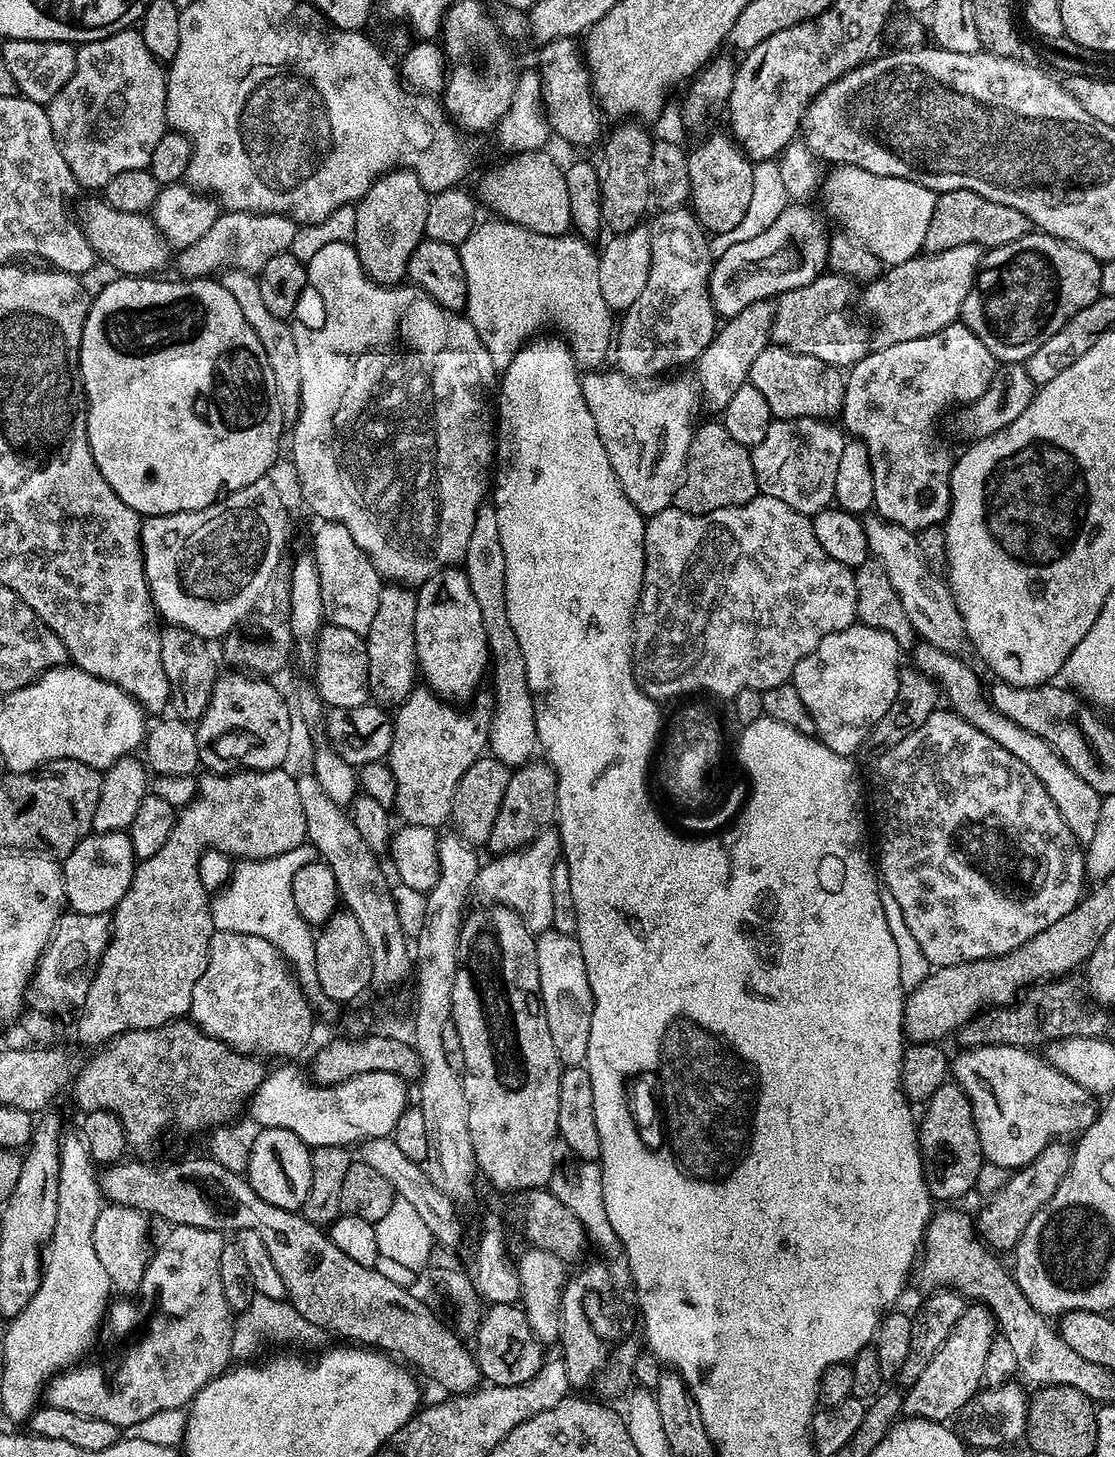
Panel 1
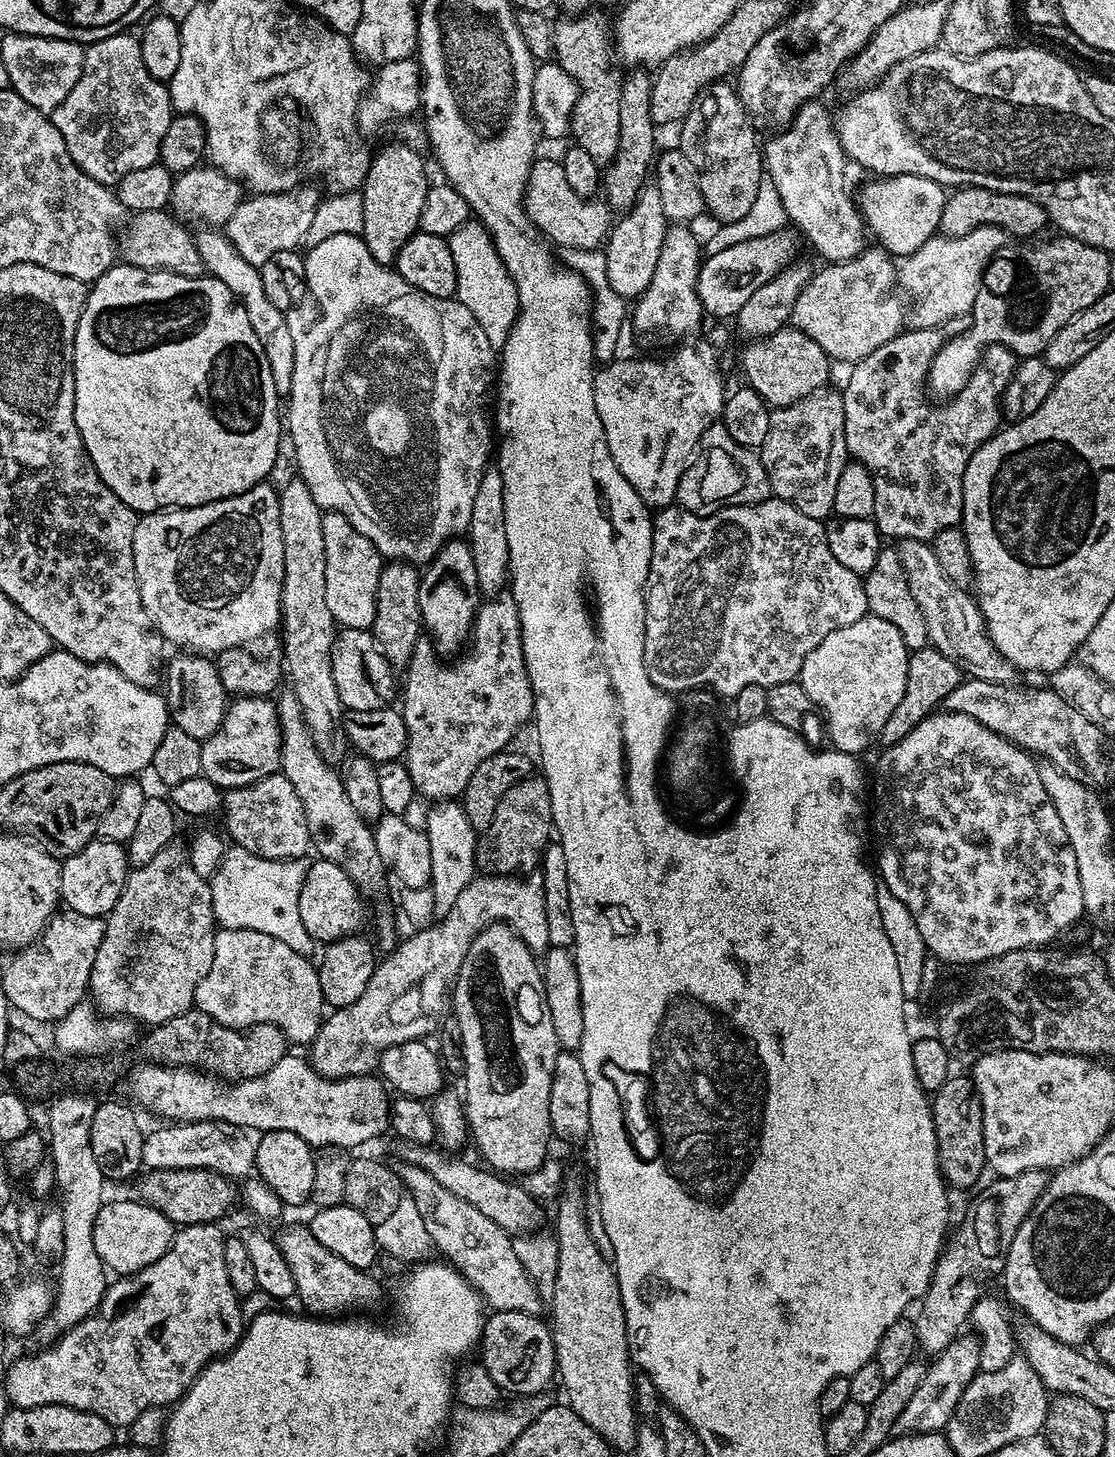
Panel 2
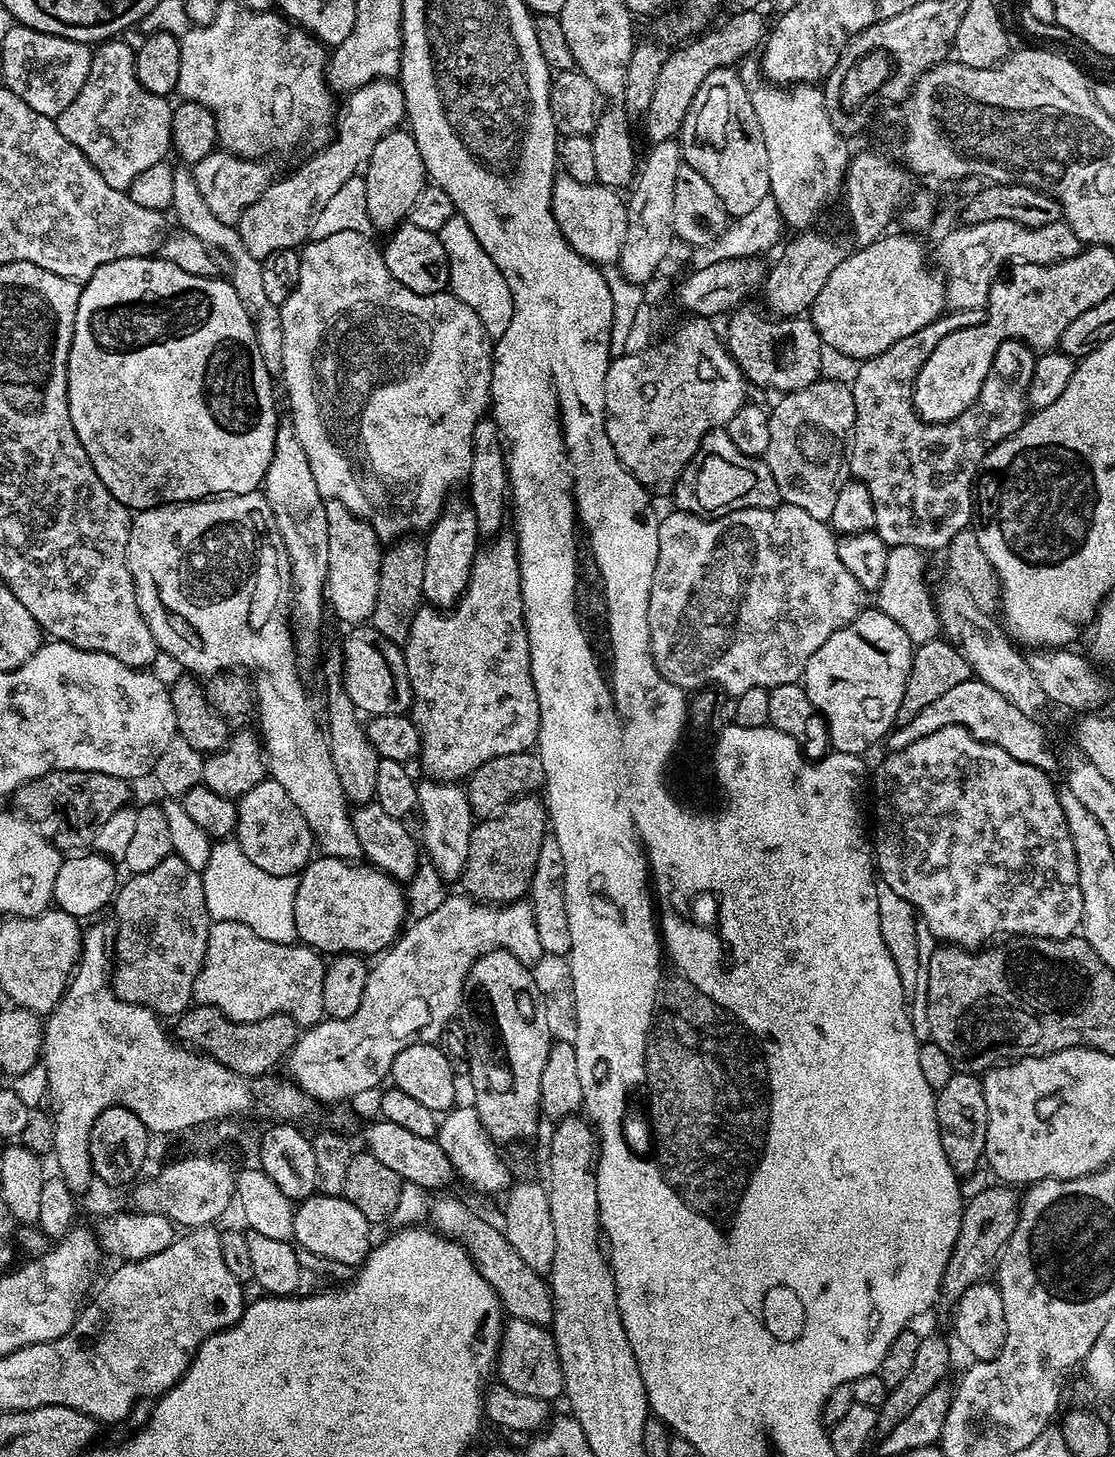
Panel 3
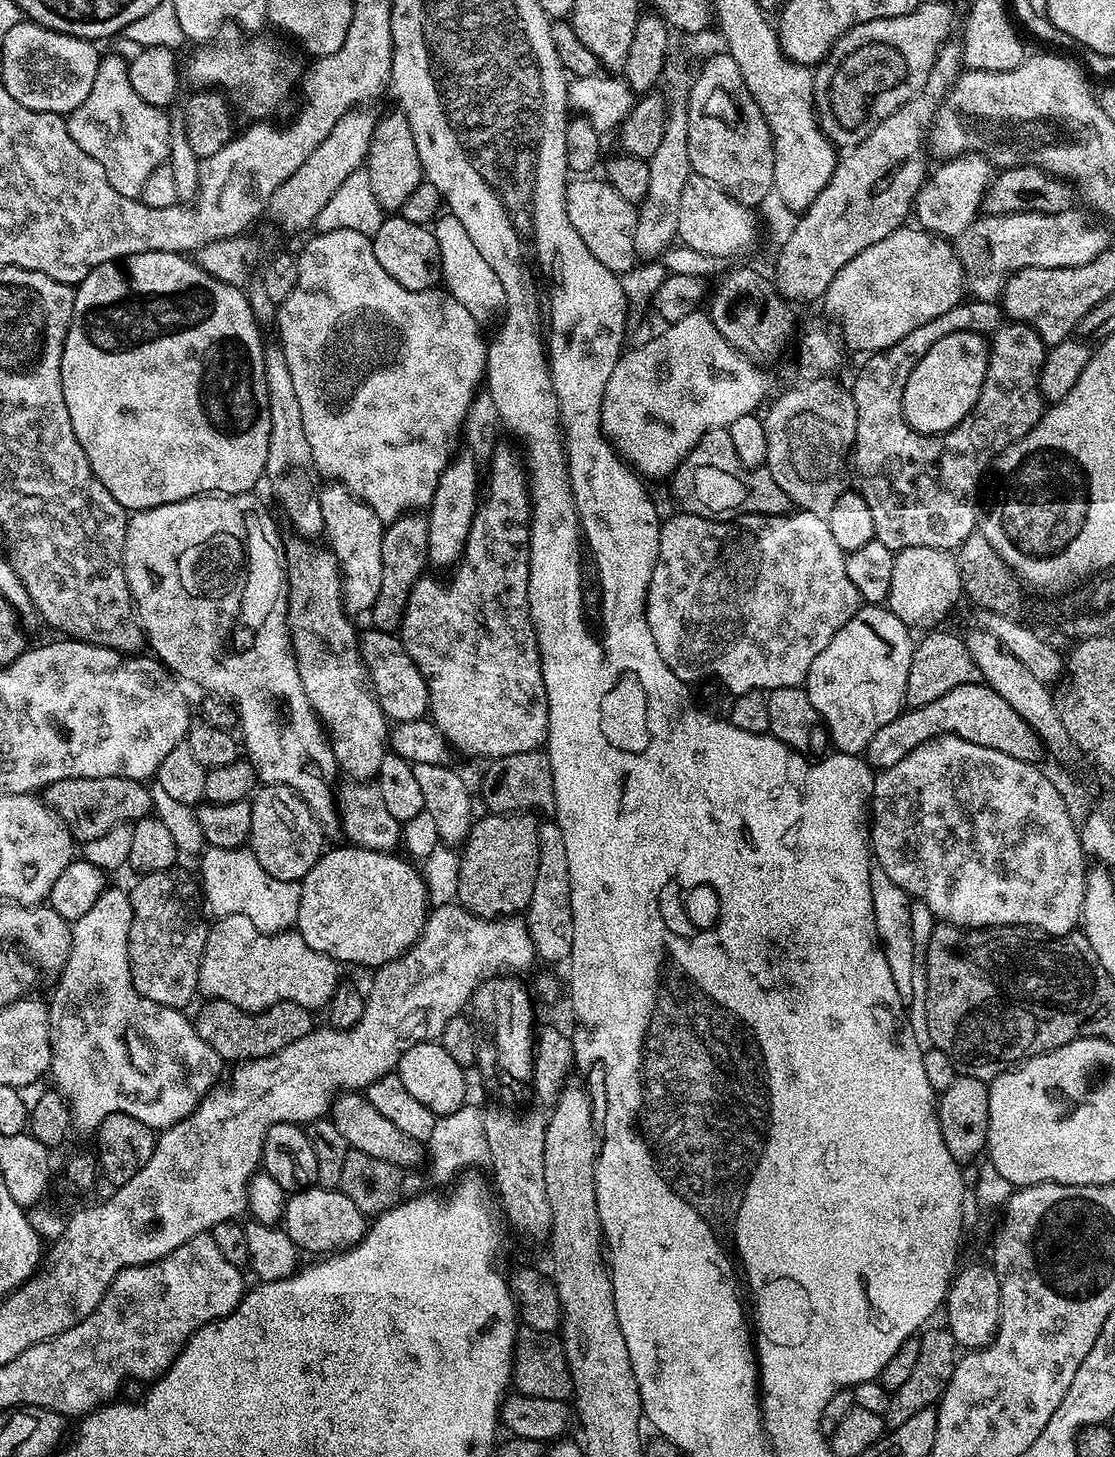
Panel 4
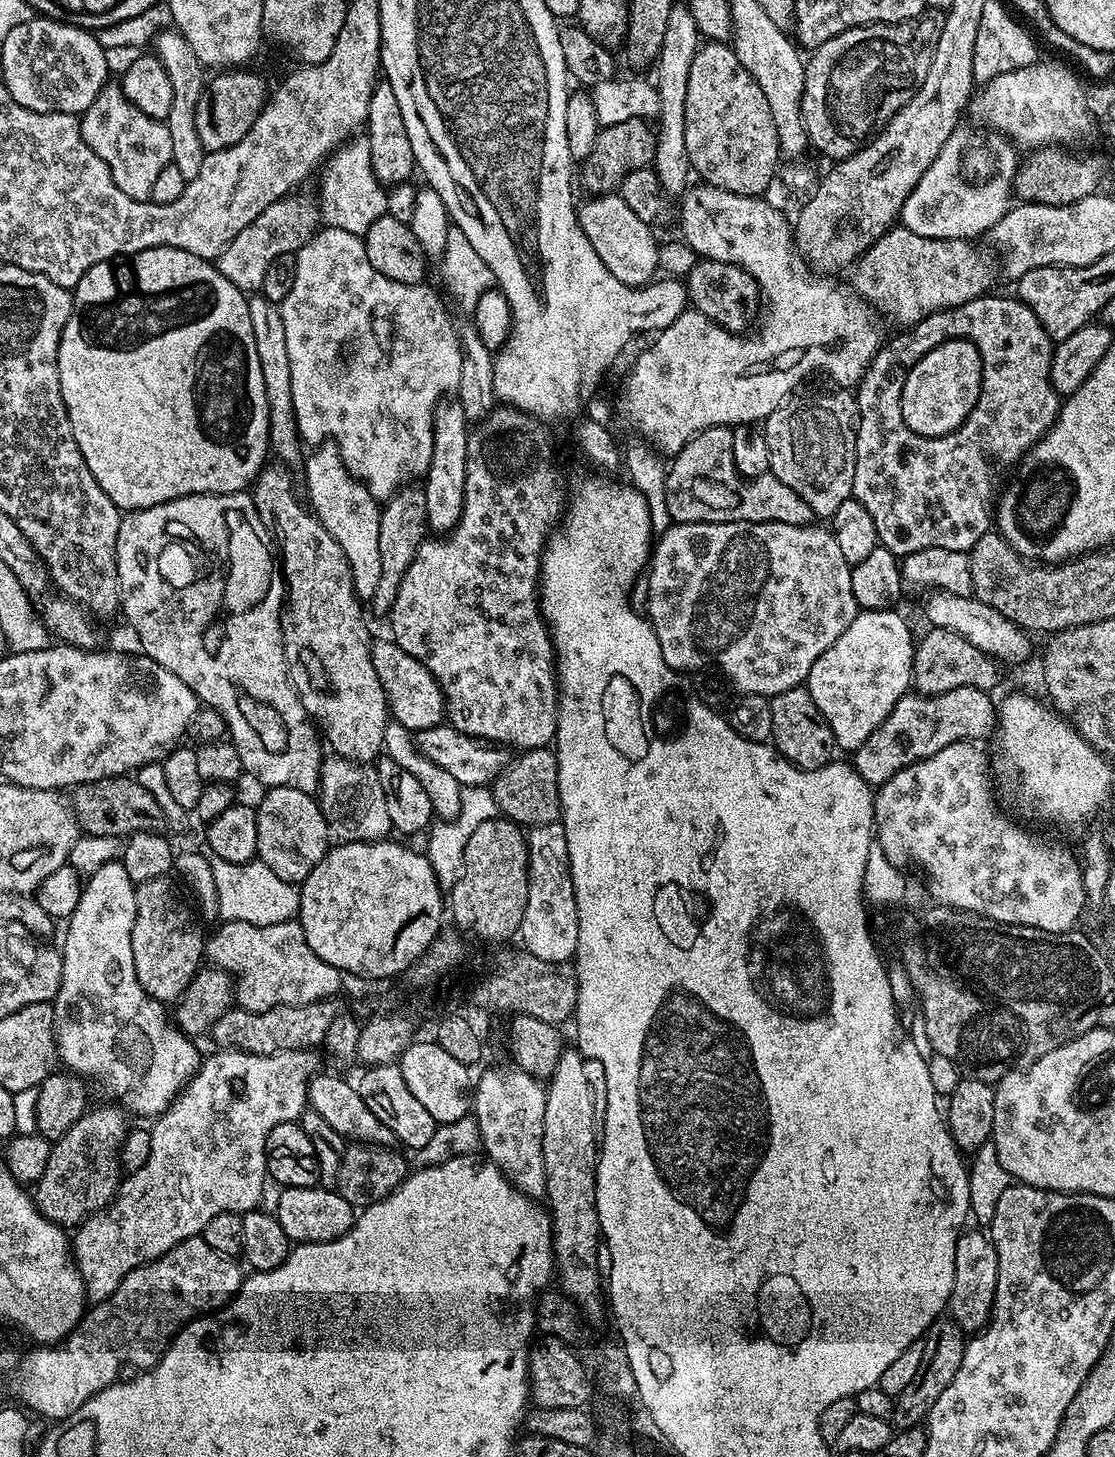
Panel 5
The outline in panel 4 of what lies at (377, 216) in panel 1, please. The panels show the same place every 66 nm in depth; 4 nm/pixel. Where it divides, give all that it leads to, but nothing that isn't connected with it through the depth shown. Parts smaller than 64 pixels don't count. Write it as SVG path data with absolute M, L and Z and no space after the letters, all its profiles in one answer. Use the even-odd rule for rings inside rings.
M393 110L377 119L374 134L370 138L366 171L370 178L370 190L374 190L374 198L385 210L399 210L406 198L424 180L424 167L418 158L418 146L414 146L414 134L403 112Z

